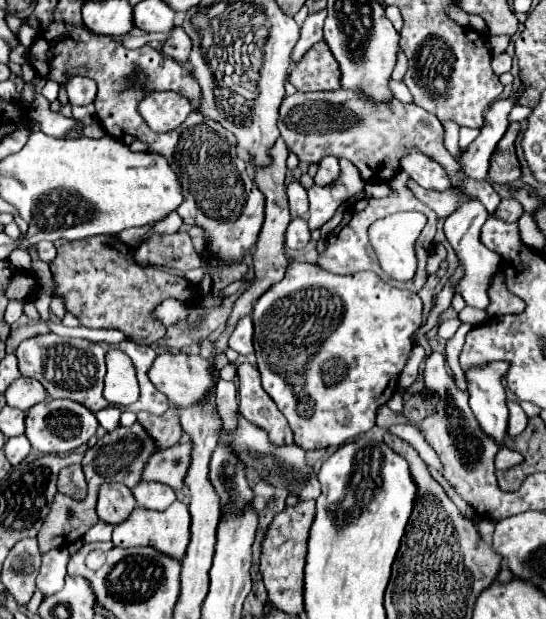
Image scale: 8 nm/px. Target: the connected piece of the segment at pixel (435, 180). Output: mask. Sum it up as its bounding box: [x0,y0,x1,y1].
[399,148,453,192]

